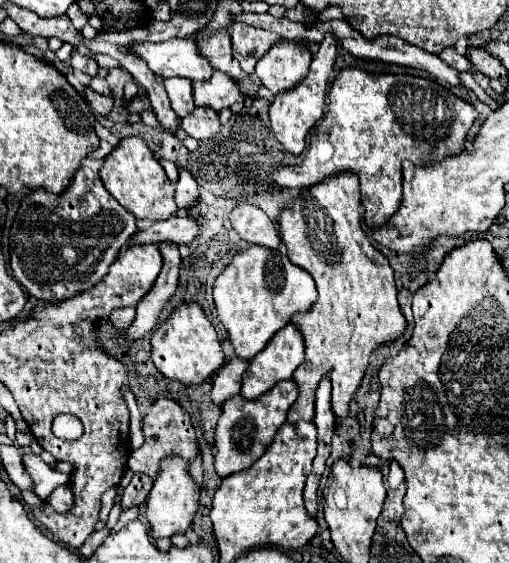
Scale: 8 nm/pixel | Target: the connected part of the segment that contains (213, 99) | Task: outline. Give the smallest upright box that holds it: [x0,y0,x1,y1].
[193,72,243,112]

